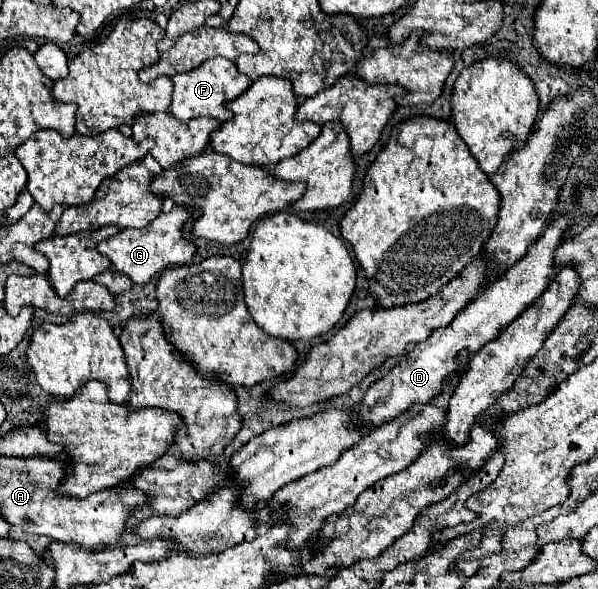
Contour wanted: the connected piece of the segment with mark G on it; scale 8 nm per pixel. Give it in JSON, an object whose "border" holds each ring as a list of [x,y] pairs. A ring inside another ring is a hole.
{"border":[[[173,207],[169,213],[161,213],[155,217],[149,225],[141,229],[123,229],[117,235],[101,241],[97,249],[107,255],[113,263],[113,267],[119,273],[125,273],[131,277],[133,283],[145,285],[153,279],[153,275],[165,271],[167,267],[185,265],[193,261],[193,255],[197,251],[195,243],[185,237],[185,223],[191,219],[193,211],[185,207]]]}

